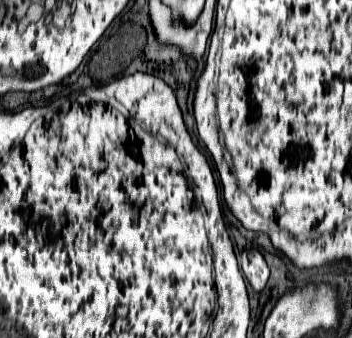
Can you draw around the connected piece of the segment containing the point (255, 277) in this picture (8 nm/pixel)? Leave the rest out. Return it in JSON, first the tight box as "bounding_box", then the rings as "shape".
{"bounding_box":[239,249,270,291],"shape":[[[260,249],[243,250],[239,257],[242,273],[247,281],[250,281],[252,289],[262,291],[270,275],[270,269],[264,261],[262,251]]]}

